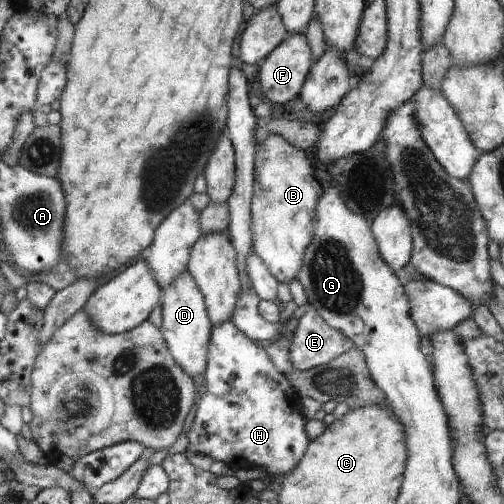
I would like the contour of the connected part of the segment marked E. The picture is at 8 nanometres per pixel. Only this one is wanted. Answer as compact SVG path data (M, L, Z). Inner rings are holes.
M311 308L299 320L290 340L289 359L296 370L305 371L348 352L354 343L332 328Z

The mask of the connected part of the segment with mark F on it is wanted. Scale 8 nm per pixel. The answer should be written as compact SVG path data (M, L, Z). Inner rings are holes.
M289 34L268 58L259 62L260 84L264 96L274 104L286 104L289 100L300 96L301 88L313 65L313 54L304 34Z

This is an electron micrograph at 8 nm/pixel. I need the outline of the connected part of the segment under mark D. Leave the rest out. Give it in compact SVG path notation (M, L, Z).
M187 269L182 277L172 286L163 289L162 304L164 320L161 329L165 331L166 340L174 358L181 363L186 374L202 376L208 369L209 345L212 343L213 326L202 292L198 290L193 275Z

